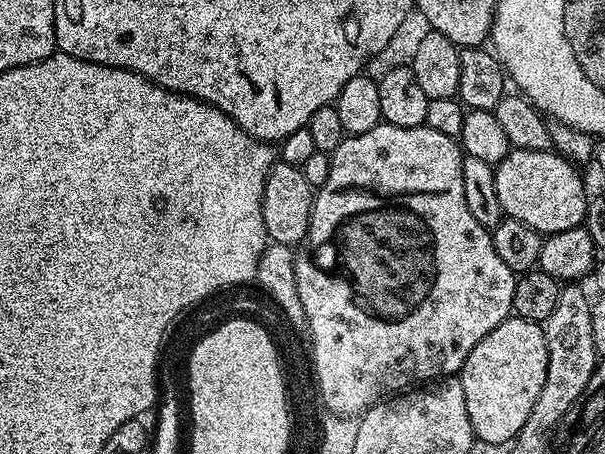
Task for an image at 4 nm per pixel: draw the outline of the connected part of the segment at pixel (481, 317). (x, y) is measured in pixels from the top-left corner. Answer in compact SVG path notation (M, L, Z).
M385 122L377 124L372 130L364 130L364 134L347 135L346 139L340 142L340 146L336 146L336 150L329 153L328 182L324 182L324 186L314 194L310 225L304 241L306 253L299 255L294 261L296 286L299 288L300 301L306 315L305 331L310 332L311 348L308 348L308 352L312 357L313 378L327 412L358 418L371 405L391 394L461 373L464 362L468 354L472 354L476 342L492 334L496 326L511 319L514 311L516 273L508 270L507 264L500 259L500 254L496 254L496 246L492 246L490 237L491 229L480 226L480 222L472 218L468 202L464 202L463 155L459 141L448 134L440 134L440 130L425 126L405 128Z

